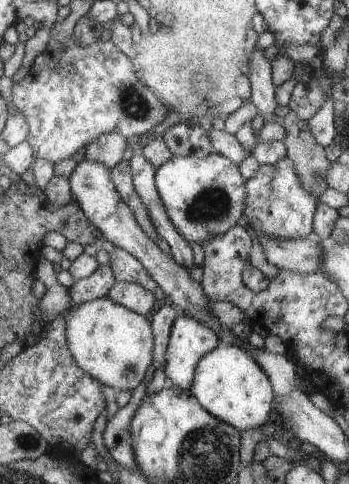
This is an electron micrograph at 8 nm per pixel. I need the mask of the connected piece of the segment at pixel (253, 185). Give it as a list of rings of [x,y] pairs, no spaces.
[[[284,156],[275,164],[260,165],[254,178],[246,180],[246,203],[242,221],[250,224],[256,234],[266,234],[274,238],[308,239],[313,232],[313,217],[319,198],[306,186],[302,186],[300,174],[292,166],[290,158]]]

